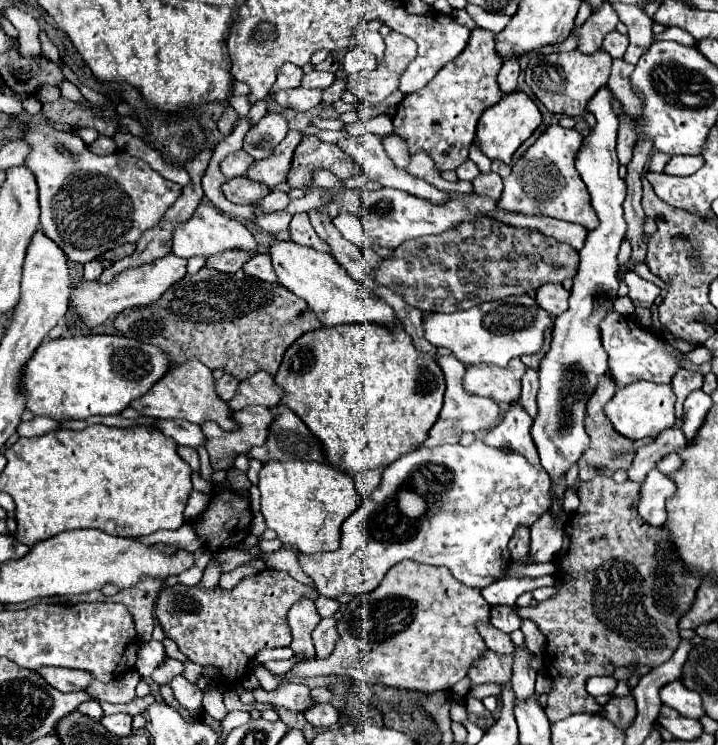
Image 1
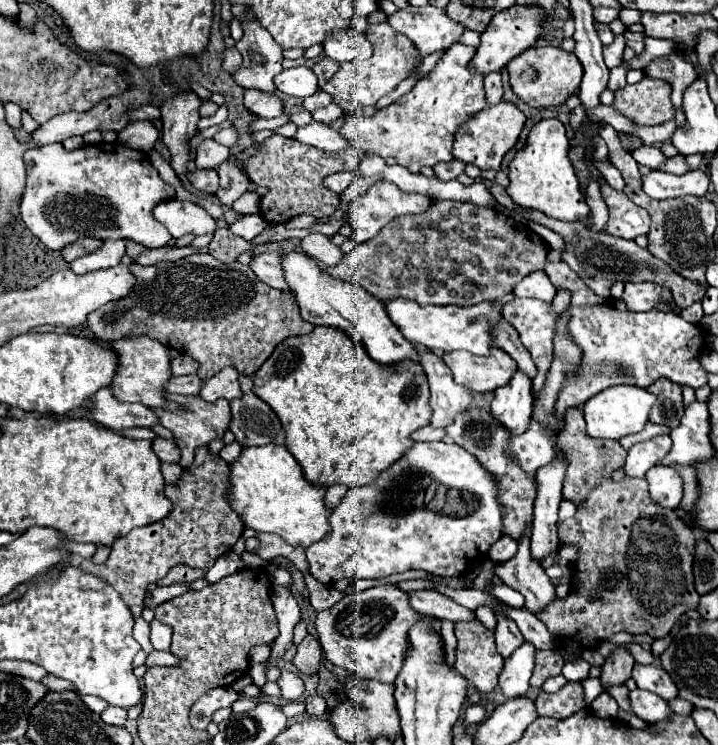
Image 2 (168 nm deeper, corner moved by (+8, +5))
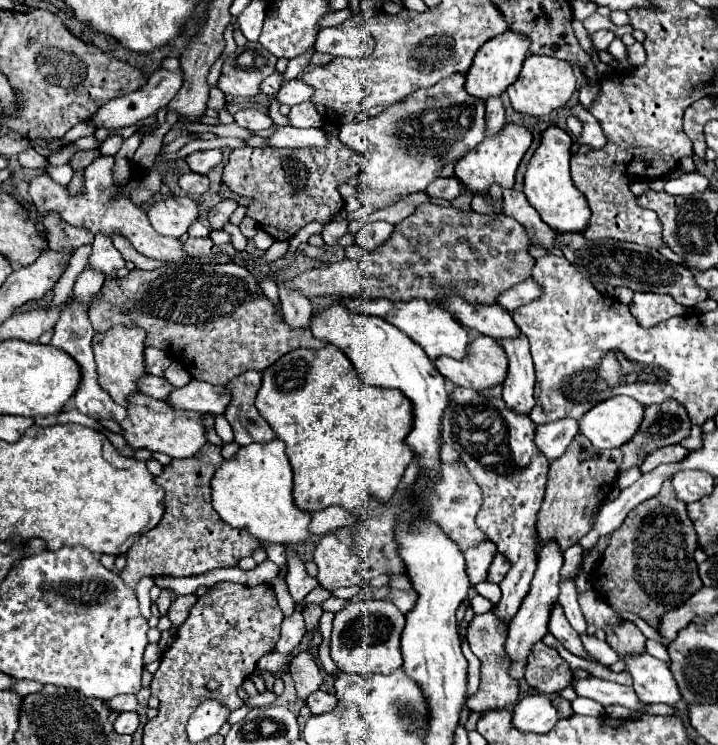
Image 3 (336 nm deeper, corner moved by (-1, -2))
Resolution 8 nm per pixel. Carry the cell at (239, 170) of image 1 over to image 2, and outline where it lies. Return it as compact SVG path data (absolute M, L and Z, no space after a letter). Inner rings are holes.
M205 139L199 147L197 147L197 167L199 169L217 169L223 161L227 161L231 155L231 151L223 145L219 145L213 139Z

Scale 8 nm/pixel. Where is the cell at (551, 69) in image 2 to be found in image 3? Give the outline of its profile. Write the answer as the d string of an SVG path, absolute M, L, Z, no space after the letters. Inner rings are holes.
M528 56L522 64L522 72L518 80L508 88L508 96L516 112L528 116L546 116L556 108L566 106L574 90L576 90L576 74L568 62L554 60L550 56Z

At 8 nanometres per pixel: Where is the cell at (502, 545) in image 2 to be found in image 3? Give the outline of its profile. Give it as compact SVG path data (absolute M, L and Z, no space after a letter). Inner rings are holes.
M496 554L494 560L492 560L492 564L490 564L490 568L488 568L486 580L488 580L488 582L494 582L494 584L500 584L500 582L504 580L504 576L506 576L508 570L510 570L508 558L502 556L502 554Z

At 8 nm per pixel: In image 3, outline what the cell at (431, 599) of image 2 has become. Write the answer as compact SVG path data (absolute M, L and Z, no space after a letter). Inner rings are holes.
M390 588L390 594L384 600L390 600L400 612L406 614L416 604L416 592L414 590L396 590L396 588Z

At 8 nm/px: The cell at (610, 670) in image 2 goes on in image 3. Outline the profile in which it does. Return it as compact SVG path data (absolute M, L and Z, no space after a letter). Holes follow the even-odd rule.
M622 620L618 626L606 628L606 642L622 658L626 654L642 654L646 638L644 638L644 634L632 622Z

